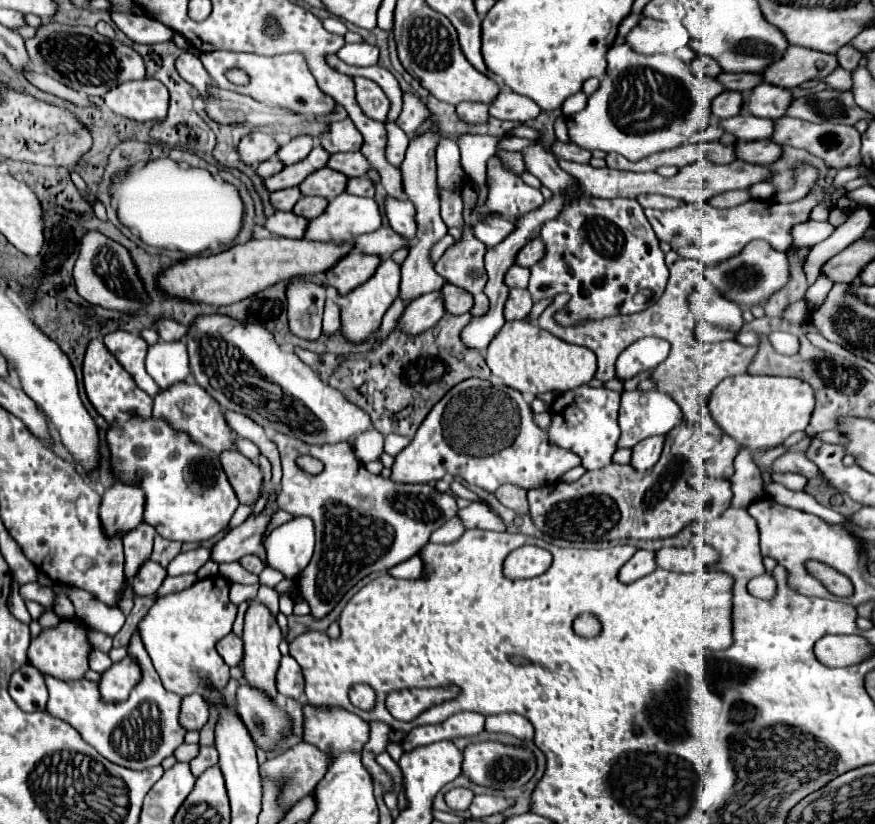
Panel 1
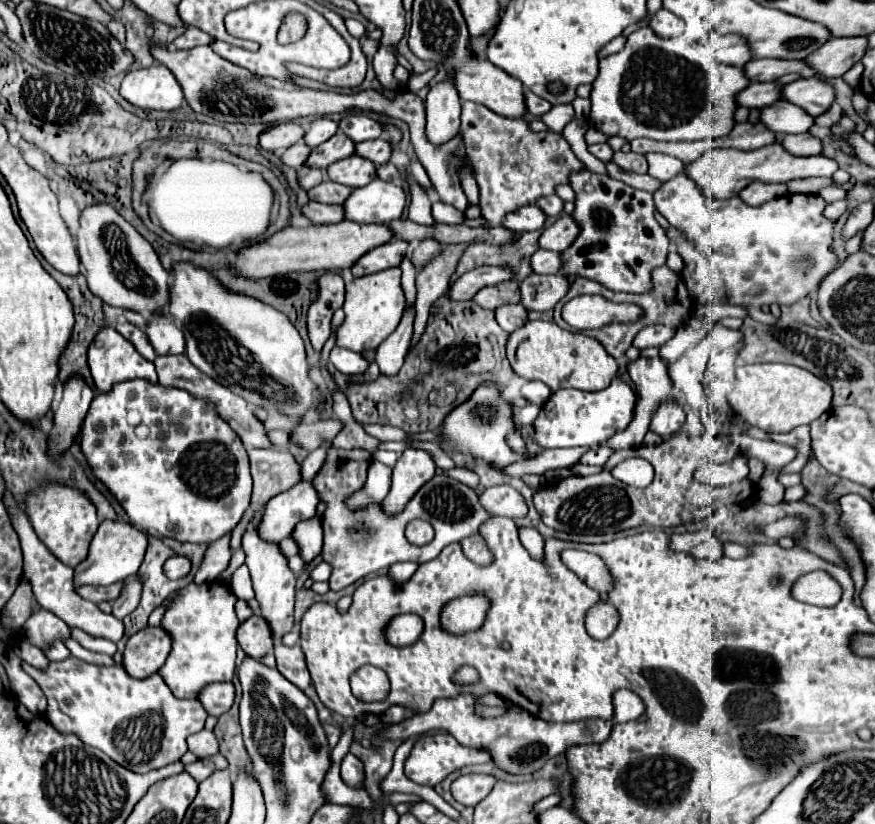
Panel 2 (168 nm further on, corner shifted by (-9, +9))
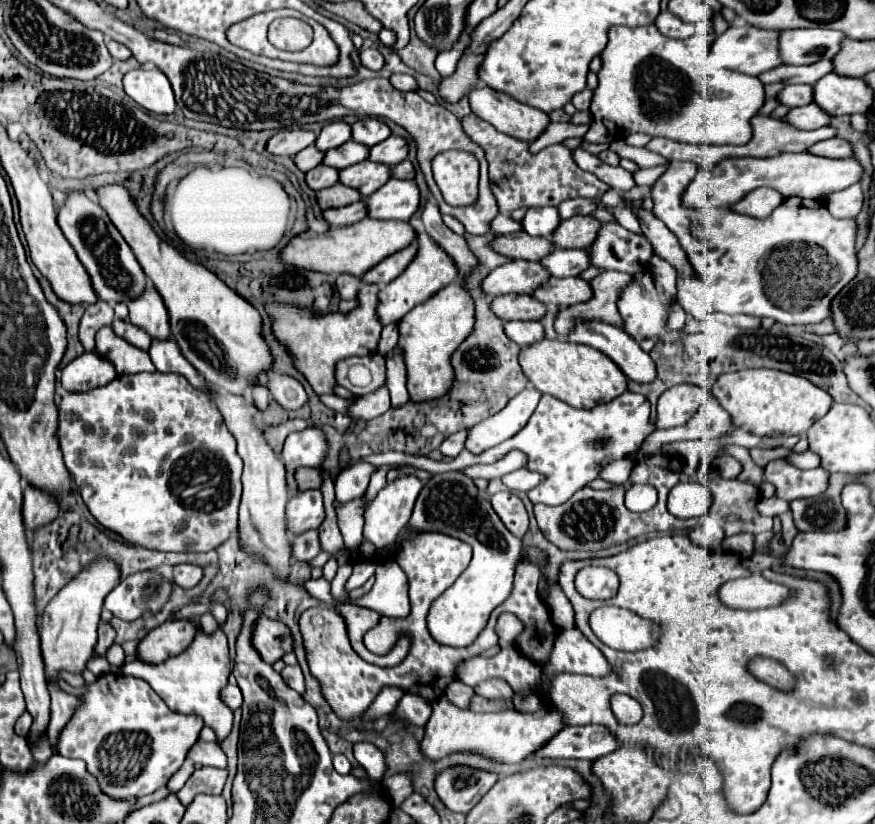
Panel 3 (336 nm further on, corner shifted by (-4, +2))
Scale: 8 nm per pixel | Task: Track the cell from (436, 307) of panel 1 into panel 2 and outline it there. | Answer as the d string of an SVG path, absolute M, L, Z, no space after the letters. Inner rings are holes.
M477 267L463 277L459 277L447 291L447 297L453 301L469 301L481 287L497 285L505 279L511 279L511 273L505 267Z

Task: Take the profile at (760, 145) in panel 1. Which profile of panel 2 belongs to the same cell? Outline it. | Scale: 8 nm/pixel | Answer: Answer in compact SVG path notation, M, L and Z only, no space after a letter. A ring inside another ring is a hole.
M809 133L801 135L779 135L779 145L793 155L819 155L821 143Z

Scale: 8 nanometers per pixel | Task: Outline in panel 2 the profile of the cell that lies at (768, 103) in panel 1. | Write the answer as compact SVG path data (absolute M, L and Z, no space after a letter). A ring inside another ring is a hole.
M819 77L797 79L793 83L779 85L779 97L781 101L789 101L801 107L811 117L817 117L829 109L833 101L833 87Z

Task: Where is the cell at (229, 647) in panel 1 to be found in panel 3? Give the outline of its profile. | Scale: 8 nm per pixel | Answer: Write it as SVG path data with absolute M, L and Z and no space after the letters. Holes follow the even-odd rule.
M264 616L258 620L258 626L254 630L254 646L266 662L274 664L286 652L294 650L294 640L290 628L284 622Z

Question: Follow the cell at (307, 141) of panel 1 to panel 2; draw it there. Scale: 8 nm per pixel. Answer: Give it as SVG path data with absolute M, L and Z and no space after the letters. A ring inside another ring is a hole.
M319 117L311 123L311 127L305 131L305 145L315 149L317 145L325 143L329 137L333 137L337 133L337 123L331 121L331 119L325 119L325 117Z

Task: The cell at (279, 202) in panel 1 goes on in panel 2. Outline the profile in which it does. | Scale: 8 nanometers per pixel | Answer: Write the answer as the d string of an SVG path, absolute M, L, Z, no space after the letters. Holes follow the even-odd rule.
M303 167L297 171L297 181L299 181L299 187L309 191L313 189L315 185L319 185L323 181L323 171L321 169L313 169L313 167Z

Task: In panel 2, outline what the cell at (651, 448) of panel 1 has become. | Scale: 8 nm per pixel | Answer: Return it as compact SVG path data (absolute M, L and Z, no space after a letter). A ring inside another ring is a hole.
M667 405L663 407L663 411L659 411L659 415L655 415L655 419L651 421L651 431L655 435L659 435L661 439L667 439L669 435L677 433L685 423L685 413L681 407L675 405Z

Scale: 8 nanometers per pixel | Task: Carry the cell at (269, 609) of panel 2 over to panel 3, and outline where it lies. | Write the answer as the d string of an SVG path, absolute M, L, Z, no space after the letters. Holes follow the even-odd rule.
M210 388L208 396L214 400L218 410L222 412L228 430L238 442L238 454L244 460L242 474L242 502L240 502L240 540L246 552L260 552L266 562L274 568L276 574L286 576L290 570L290 554L286 554L288 538L286 538L286 502L290 498L290 490L286 490L286 468L284 462L276 456L276 452L266 442L260 428L260 410L254 402L244 396L222 392L218 388Z

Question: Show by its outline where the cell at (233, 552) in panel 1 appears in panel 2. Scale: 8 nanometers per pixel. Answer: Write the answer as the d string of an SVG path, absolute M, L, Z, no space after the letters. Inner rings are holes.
M305 481L275 495L263 509L263 517L257 525L259 537L267 543L279 543L291 533L295 523L315 515L317 503L319 497L315 495L315 489Z

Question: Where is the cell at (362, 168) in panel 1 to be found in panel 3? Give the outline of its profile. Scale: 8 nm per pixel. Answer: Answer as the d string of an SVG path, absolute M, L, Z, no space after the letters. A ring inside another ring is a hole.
M390 136L384 142L380 142L378 146L370 148L370 160L382 162L388 166L400 164L406 156L408 156L408 142L400 136Z

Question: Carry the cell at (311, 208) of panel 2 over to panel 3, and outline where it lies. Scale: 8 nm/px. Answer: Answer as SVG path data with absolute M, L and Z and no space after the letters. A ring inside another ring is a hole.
M354 202L342 208L332 208L332 210L324 210L324 218L332 224L332 226L348 226L354 222L360 222L362 218L366 218L368 210L366 210L366 202Z

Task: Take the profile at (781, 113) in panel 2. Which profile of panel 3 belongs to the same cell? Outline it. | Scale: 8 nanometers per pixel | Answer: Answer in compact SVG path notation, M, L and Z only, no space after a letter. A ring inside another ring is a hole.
M810 104L804 108L792 108L790 114L786 114L784 118L788 122L794 122L794 126L800 126L804 130L830 126L830 116L818 104Z

